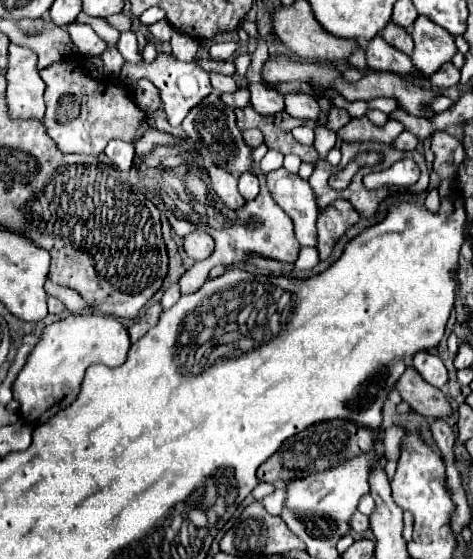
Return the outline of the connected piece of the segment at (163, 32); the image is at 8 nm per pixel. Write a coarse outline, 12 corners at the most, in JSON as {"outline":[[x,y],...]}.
{"outline":[[166,19],[150,25],[150,35],[169,41],[174,28]]}

